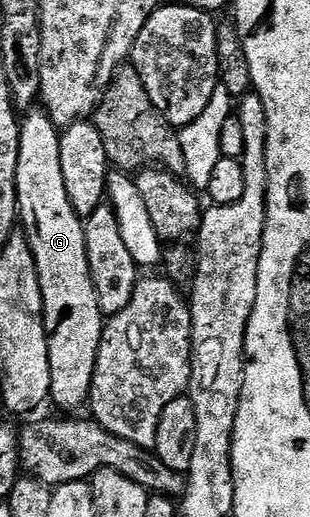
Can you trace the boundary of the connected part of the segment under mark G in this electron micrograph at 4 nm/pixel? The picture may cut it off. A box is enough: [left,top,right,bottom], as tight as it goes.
[16,109,104,407]

